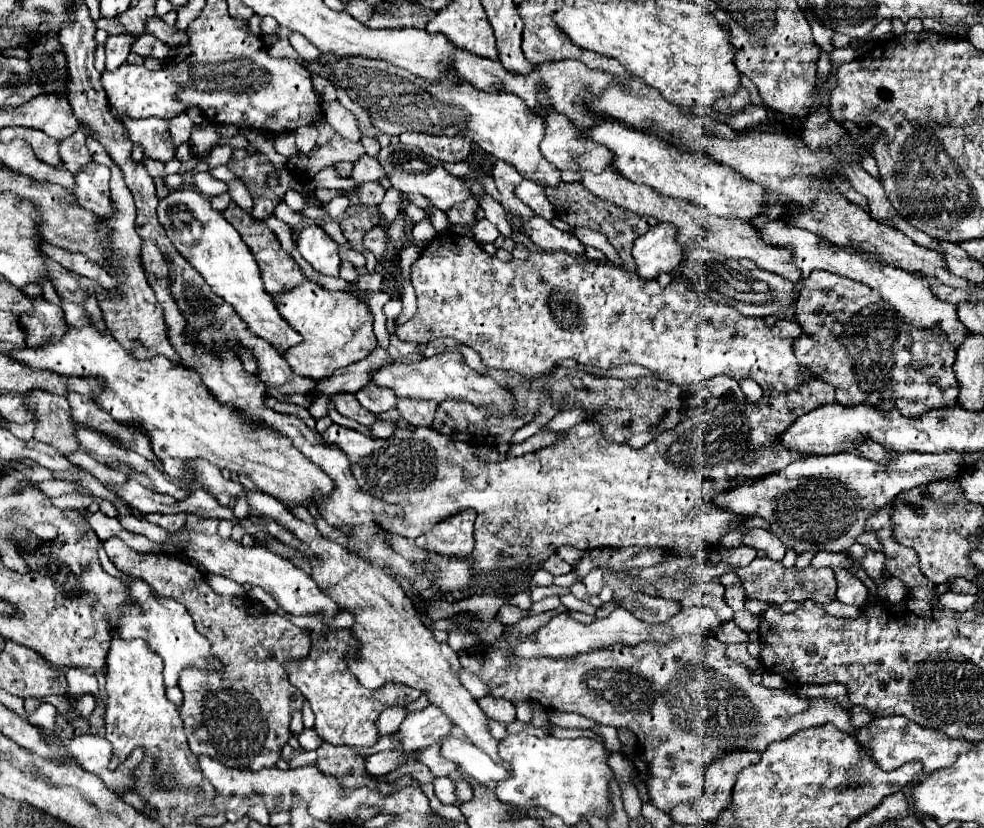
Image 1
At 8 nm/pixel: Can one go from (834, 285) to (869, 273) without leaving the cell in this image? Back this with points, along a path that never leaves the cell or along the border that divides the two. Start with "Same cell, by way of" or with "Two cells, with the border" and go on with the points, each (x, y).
Two cells, with the border (803, 280), (806, 280), (812, 271), (829, 271), (830, 273), (849, 277), (852, 281), (867, 285), (867, 288), (875, 296)

